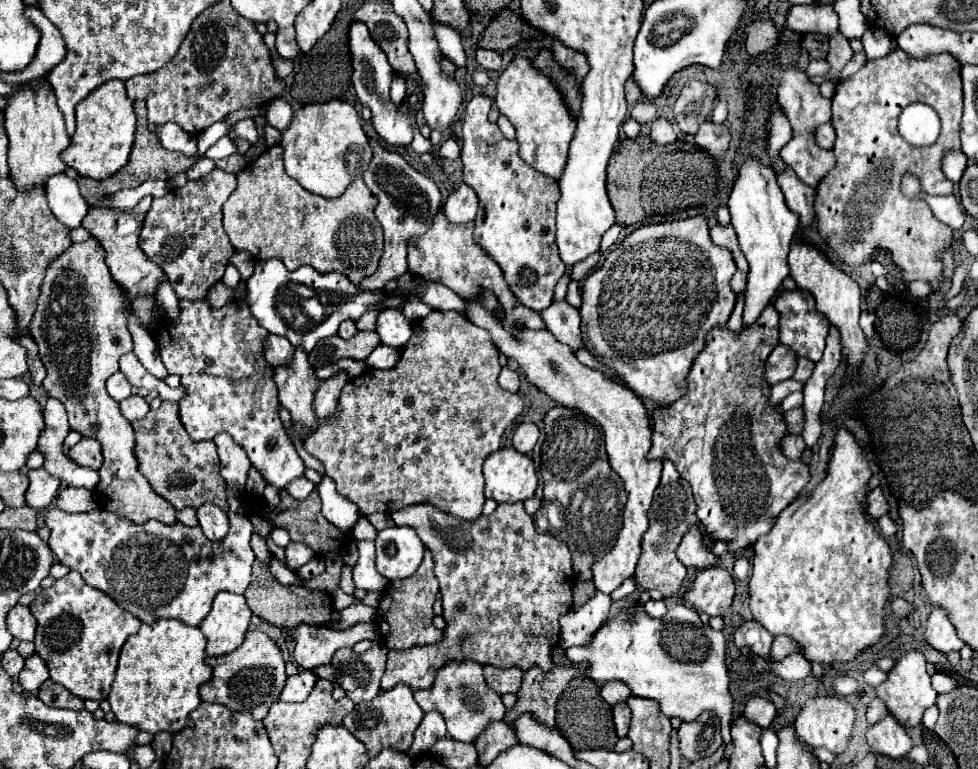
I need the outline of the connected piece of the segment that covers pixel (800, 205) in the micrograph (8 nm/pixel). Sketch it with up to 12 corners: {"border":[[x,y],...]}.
{"border":[[792,168],[778,174],[786,206],[800,228],[812,226],[816,188],[806,186]]}

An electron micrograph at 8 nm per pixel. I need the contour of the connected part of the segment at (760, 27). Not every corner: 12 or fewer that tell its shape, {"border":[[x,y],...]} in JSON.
{"border":[[754,20],[746,30],[746,52],[758,56],[780,44],[772,20]]}

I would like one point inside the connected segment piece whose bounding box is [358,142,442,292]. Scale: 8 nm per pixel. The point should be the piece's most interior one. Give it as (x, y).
(409, 200)

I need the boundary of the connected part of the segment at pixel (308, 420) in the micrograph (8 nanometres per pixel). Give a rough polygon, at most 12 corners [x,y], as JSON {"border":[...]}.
{"border":[[298,348],[276,368],[278,400],[294,422],[316,430],[312,400],[322,380]]}

